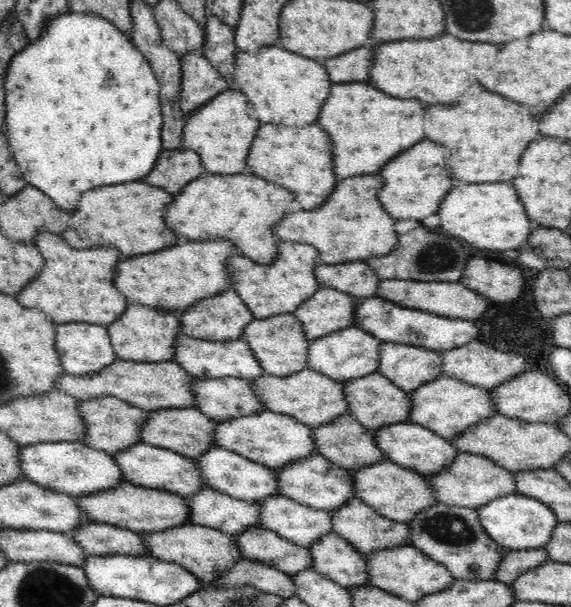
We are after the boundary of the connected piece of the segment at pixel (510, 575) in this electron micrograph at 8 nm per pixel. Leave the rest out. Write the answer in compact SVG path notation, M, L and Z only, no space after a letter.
M506 549L498 568L495 570L494 579L509 585L518 578L520 573L526 572L541 562L551 560L549 554L543 549Z

